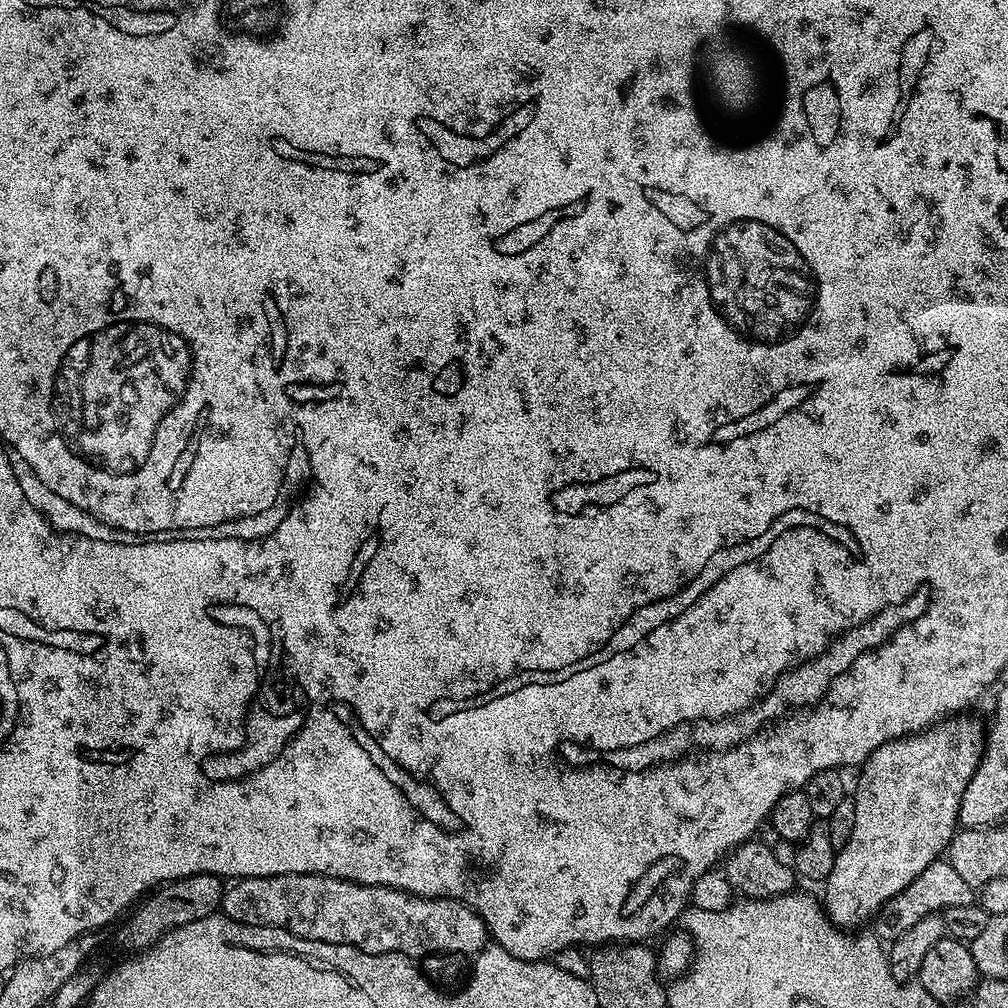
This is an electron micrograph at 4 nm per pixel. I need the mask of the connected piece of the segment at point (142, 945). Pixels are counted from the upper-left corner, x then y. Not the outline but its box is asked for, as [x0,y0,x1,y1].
[119,872,226,950]

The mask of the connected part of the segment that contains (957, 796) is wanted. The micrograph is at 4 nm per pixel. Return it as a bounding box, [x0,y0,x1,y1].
[822,714,985,930]

